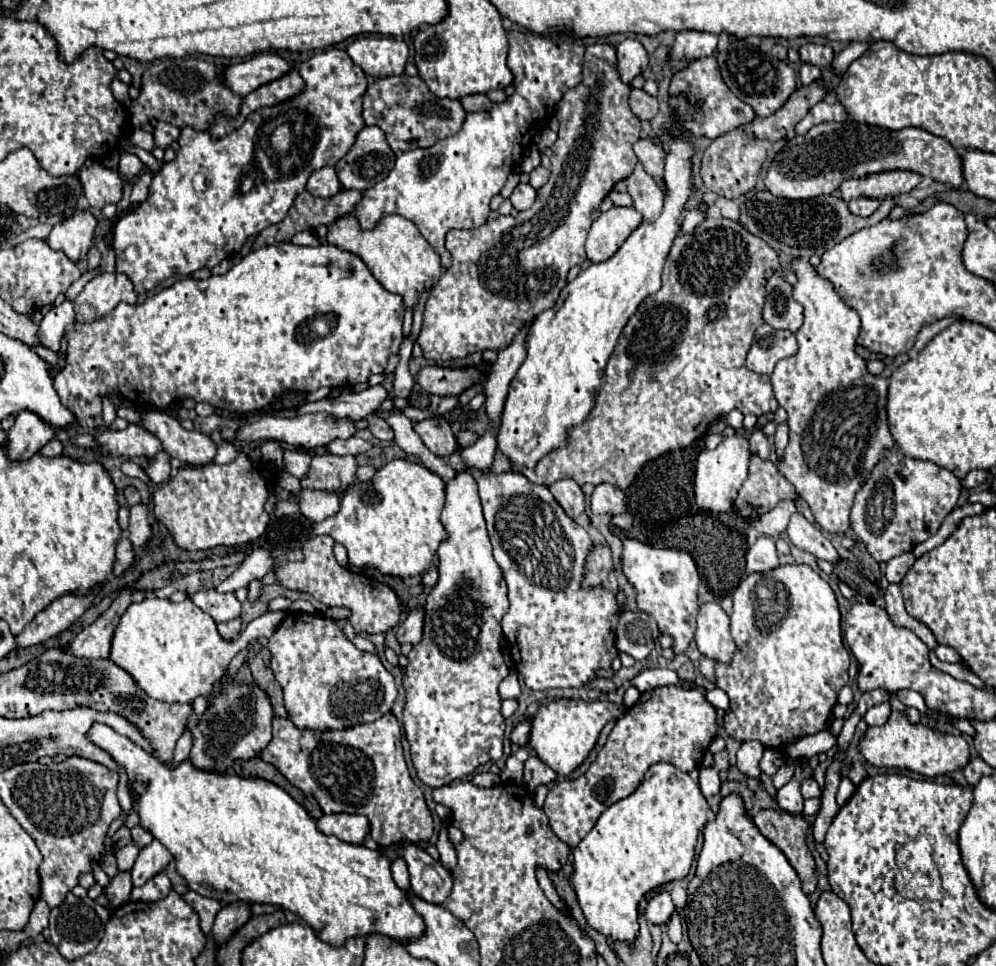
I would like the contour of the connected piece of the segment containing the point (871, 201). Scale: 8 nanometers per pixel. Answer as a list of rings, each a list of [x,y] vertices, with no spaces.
[[[856,198],[848,202],[848,208],[856,216],[870,216],[880,206],[880,202],[880,198]]]

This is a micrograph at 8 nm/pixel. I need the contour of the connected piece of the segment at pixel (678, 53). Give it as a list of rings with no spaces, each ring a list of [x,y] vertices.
[[[678,32],[670,48],[672,60],[698,60],[716,52],[718,36],[708,32]]]

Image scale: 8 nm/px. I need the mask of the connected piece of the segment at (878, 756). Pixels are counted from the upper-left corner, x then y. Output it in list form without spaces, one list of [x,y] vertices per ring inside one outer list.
[[[892,712],[884,726],[870,726],[860,742],[866,762],[878,768],[902,768],[922,776],[938,776],[964,768],[970,760],[970,746],[962,736],[948,736],[922,724],[910,724],[902,712]]]

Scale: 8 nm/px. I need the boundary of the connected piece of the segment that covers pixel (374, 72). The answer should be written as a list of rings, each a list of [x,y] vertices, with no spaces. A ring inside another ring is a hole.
[[[358,38],[348,46],[348,54],[368,76],[396,76],[404,72],[408,46],[400,38]]]

